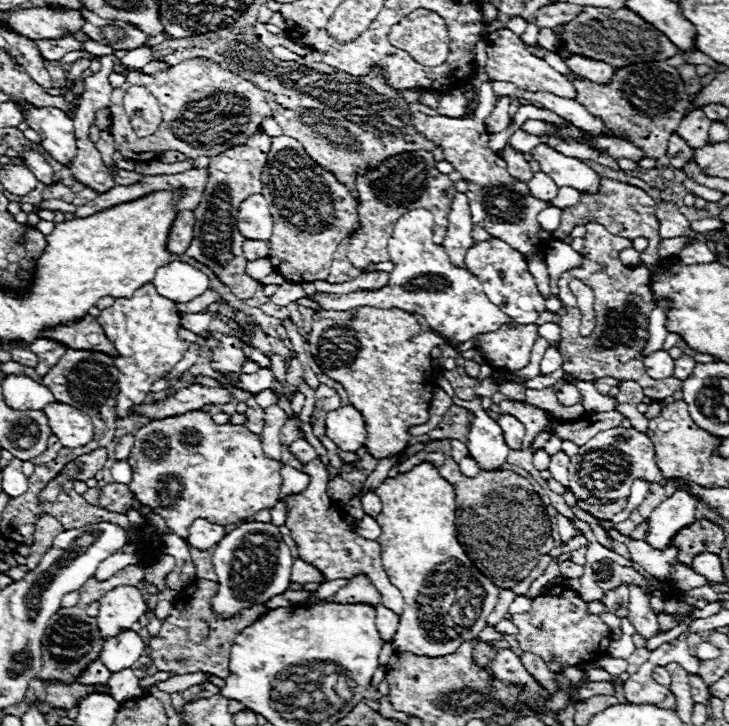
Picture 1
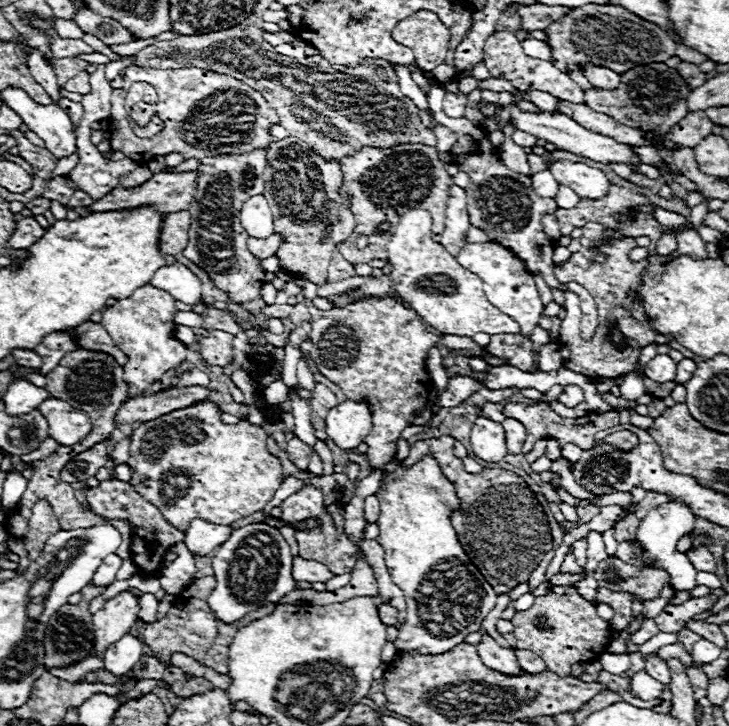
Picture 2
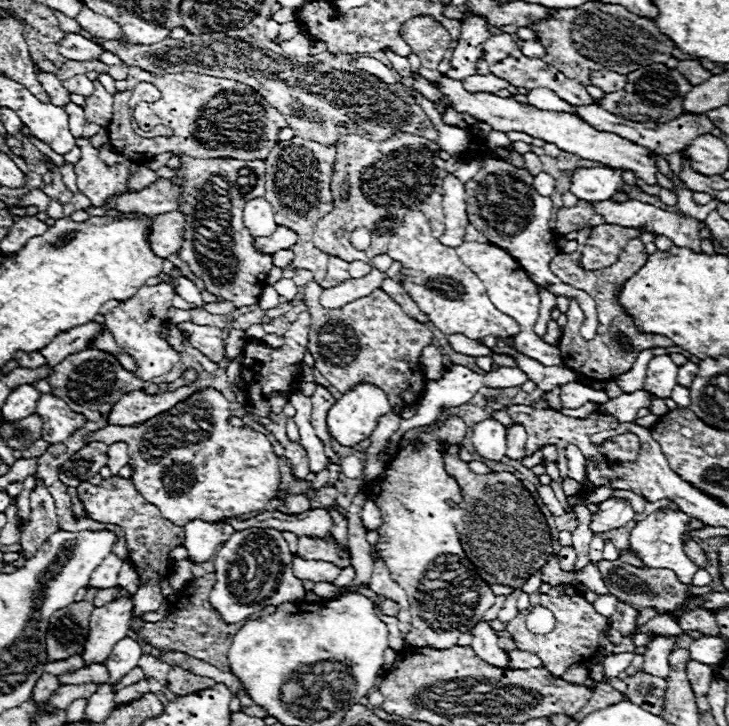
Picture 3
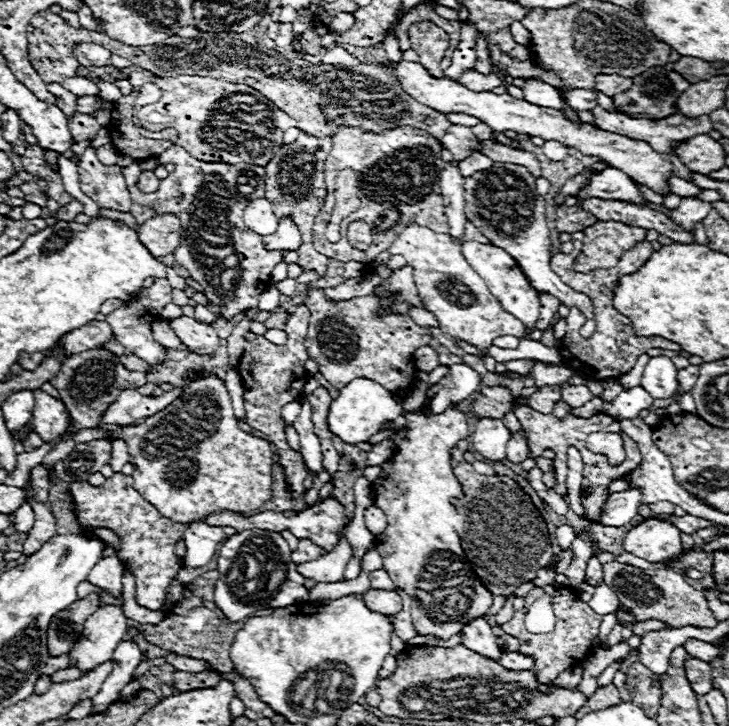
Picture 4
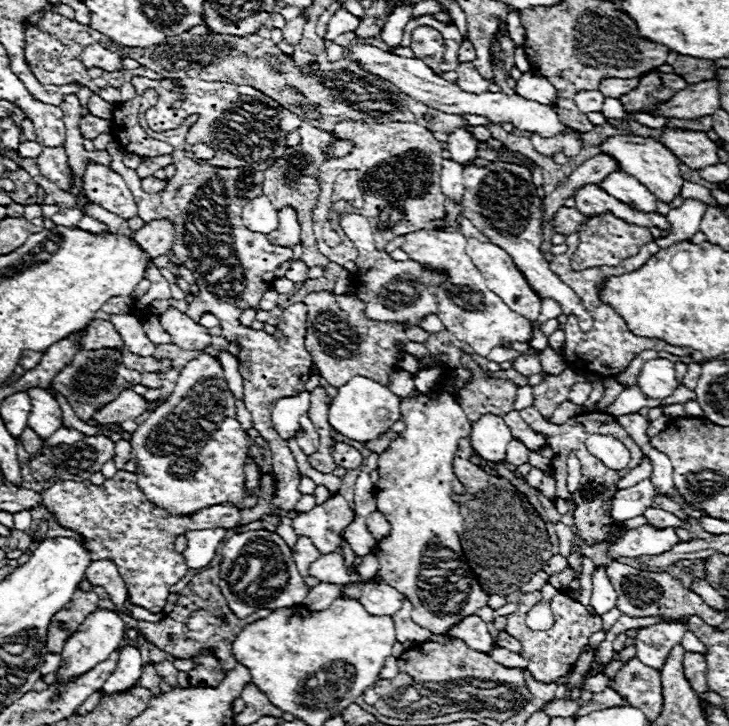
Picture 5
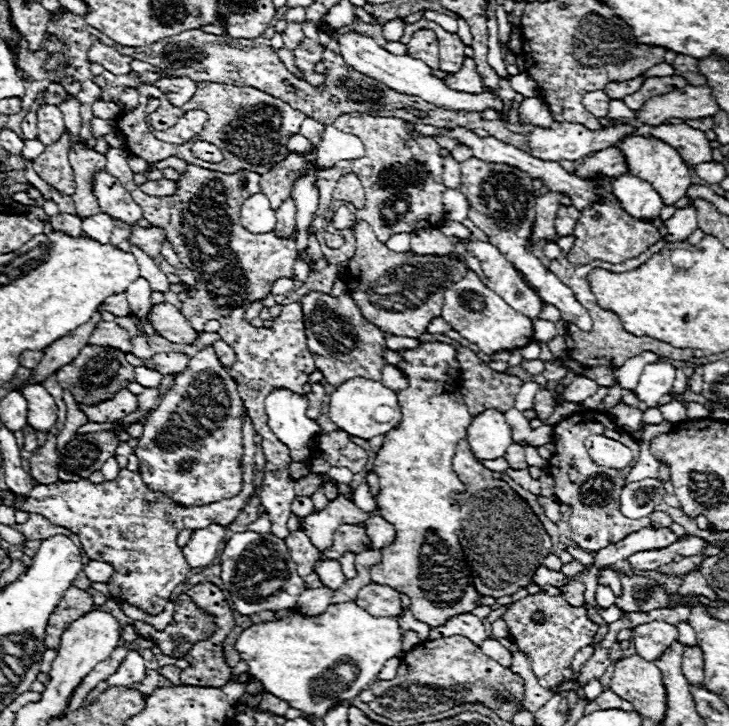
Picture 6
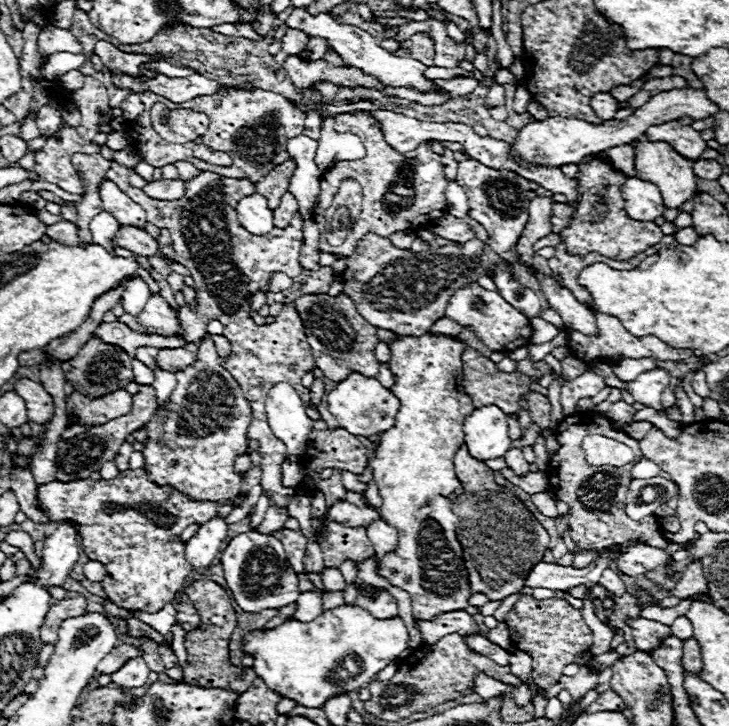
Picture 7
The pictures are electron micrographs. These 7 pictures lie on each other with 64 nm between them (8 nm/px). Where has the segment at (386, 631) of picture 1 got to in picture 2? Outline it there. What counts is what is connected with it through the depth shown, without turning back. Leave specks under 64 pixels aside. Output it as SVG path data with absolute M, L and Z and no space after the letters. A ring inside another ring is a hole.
M382 604L382 606L378 608L378 612L380 612L380 618L382 618L382 622L384 622L386 626L390 626L390 624L396 624L398 612L396 612L396 608L392 608L390 604Z

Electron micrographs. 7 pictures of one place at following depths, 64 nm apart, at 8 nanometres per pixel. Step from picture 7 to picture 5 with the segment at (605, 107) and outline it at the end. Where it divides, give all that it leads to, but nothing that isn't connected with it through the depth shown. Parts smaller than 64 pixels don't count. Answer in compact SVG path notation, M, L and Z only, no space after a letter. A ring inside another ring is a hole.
M582 90L576 94L574 98L576 106L582 112L602 112L602 104L604 104L604 96L598 90Z

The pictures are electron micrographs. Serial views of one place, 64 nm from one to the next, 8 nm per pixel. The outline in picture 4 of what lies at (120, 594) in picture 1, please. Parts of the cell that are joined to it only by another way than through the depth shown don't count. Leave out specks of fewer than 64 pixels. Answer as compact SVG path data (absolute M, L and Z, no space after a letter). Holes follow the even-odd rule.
M122 606L98 608L92 616L88 616L80 640L76 640L72 652L68 654L72 656L70 666L86 672L110 660L112 652L124 640L126 632L128 626L126 626L126 616L122 612Z

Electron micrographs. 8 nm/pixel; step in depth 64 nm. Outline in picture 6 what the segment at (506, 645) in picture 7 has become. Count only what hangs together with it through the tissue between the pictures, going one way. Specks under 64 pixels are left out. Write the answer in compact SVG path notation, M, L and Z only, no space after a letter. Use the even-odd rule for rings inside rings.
M502 618L496 620L496 622L490 626L490 634L492 634L494 640L502 640L502 638L508 638L508 636L510 636L510 632L508 632L508 628L506 628L506 622L504 622Z

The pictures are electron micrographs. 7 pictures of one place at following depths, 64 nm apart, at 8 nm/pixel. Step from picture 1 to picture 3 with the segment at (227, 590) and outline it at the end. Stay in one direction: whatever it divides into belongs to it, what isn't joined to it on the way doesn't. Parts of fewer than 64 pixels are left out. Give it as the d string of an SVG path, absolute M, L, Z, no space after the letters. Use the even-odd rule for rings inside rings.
M248 528L234 532L214 556L218 580L210 592L210 604L224 622L236 624L266 606L302 602L306 588L302 586L302 580L292 572L292 558L294 554L288 550L288 542L278 530Z

